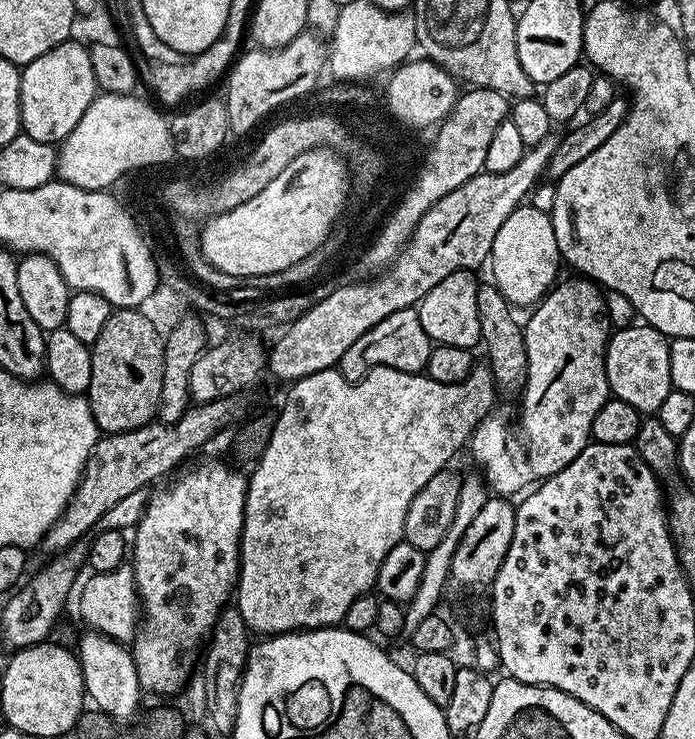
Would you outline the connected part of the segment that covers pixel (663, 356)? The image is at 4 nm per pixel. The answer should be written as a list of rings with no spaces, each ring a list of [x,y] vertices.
[[[641,323],[628,326],[609,335],[608,349],[604,355],[609,393],[615,399],[629,402],[630,406],[645,415],[659,413],[668,393],[674,389],[670,378],[669,337],[656,327]]]

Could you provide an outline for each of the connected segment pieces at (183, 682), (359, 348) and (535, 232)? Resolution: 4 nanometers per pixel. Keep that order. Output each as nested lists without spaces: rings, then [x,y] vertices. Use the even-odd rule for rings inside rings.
[[[208,460],[205,464],[196,464],[189,472],[181,471],[176,481],[169,488],[164,488],[160,493],[153,495],[148,501],[142,518],[137,522],[134,535],[130,540],[130,571],[136,579],[136,594],[142,615],[138,620],[138,627],[130,641],[130,651],[134,658],[134,666],[138,670],[138,682],[145,693],[153,692],[156,696],[172,696],[180,692],[188,684],[192,676],[192,667],[197,667],[198,657],[202,652],[202,645],[212,635],[212,628],[216,620],[224,611],[226,605],[233,599],[236,579],[240,577],[240,535],[244,525],[244,507],[246,506],[246,494],[248,482],[245,473],[235,467],[227,468],[220,460]]]
[[[415,307],[398,310],[367,330],[346,350],[346,354],[342,354],[338,371],[348,380],[361,380],[372,368],[393,368],[403,372],[423,373],[427,369],[433,347],[433,340],[426,334],[426,330],[422,330],[419,311]]]
[[[521,206],[506,218],[506,222],[502,223],[494,237],[490,257],[490,280],[508,299],[509,304],[535,306],[557,283],[561,275],[560,264],[562,265],[562,257],[558,250],[558,238],[554,238],[551,215],[531,206]]]

